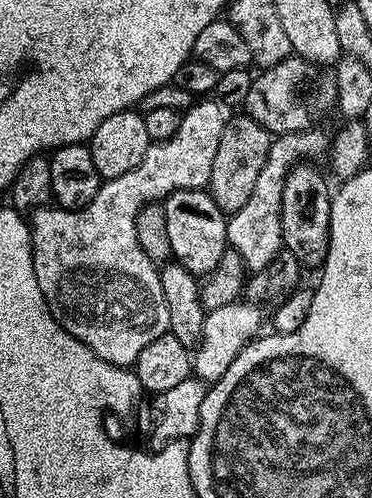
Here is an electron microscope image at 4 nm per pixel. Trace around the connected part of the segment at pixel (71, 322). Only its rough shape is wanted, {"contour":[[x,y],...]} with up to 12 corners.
{"contour":[[194,101],[175,136],[79,210],[32,215],[54,320],[132,367],[169,333],[135,216],[204,190],[227,114]]}

